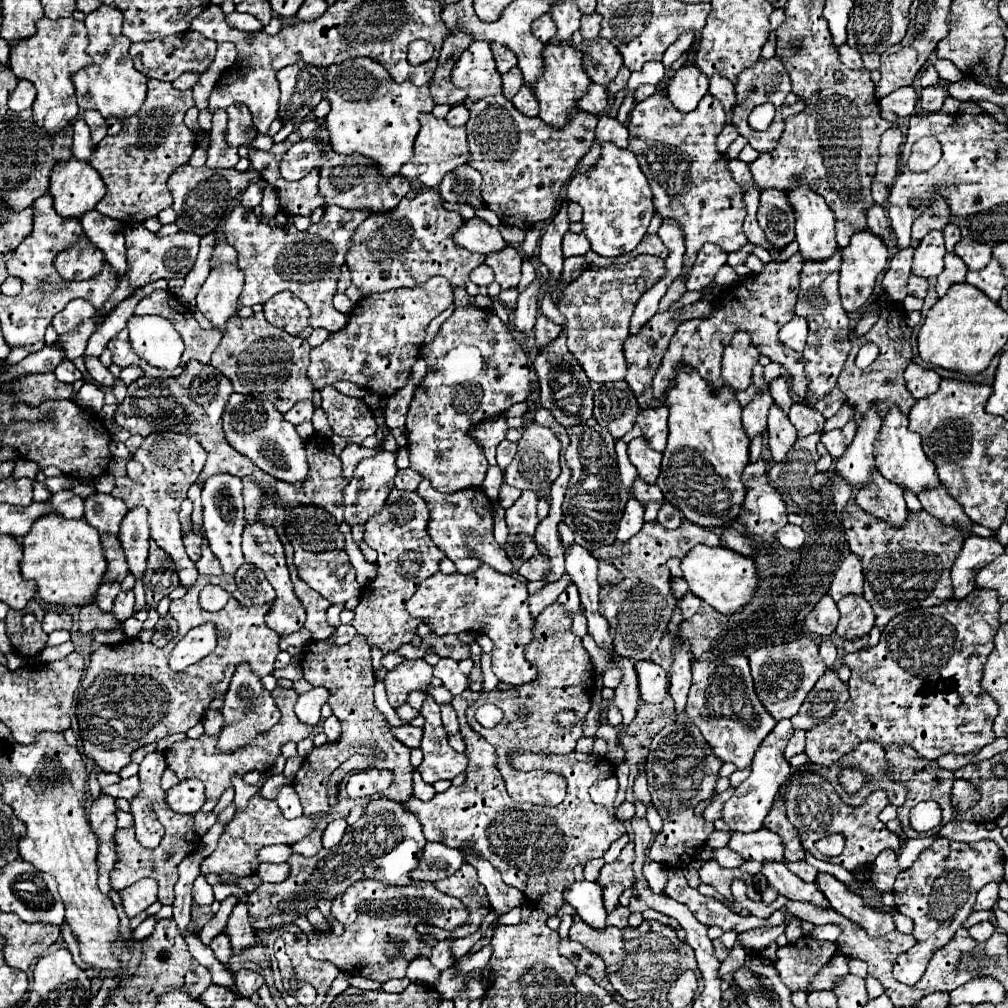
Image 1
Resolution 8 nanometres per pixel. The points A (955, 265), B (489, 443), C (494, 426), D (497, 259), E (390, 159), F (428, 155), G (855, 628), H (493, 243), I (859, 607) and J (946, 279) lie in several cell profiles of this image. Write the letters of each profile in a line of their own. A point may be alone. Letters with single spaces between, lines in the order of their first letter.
A J
B C
D
E
F
G I
H

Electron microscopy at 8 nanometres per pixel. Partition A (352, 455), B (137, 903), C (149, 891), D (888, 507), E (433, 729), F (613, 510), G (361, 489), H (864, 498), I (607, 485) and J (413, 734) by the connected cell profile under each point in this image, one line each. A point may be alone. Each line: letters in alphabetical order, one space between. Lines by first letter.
A
B C
D H
E
F I
G
J

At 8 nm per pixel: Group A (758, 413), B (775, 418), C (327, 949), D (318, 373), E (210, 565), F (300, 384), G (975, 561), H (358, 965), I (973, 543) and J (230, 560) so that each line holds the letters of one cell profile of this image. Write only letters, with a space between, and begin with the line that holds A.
A
B
C H
D
E
F
G I
J

